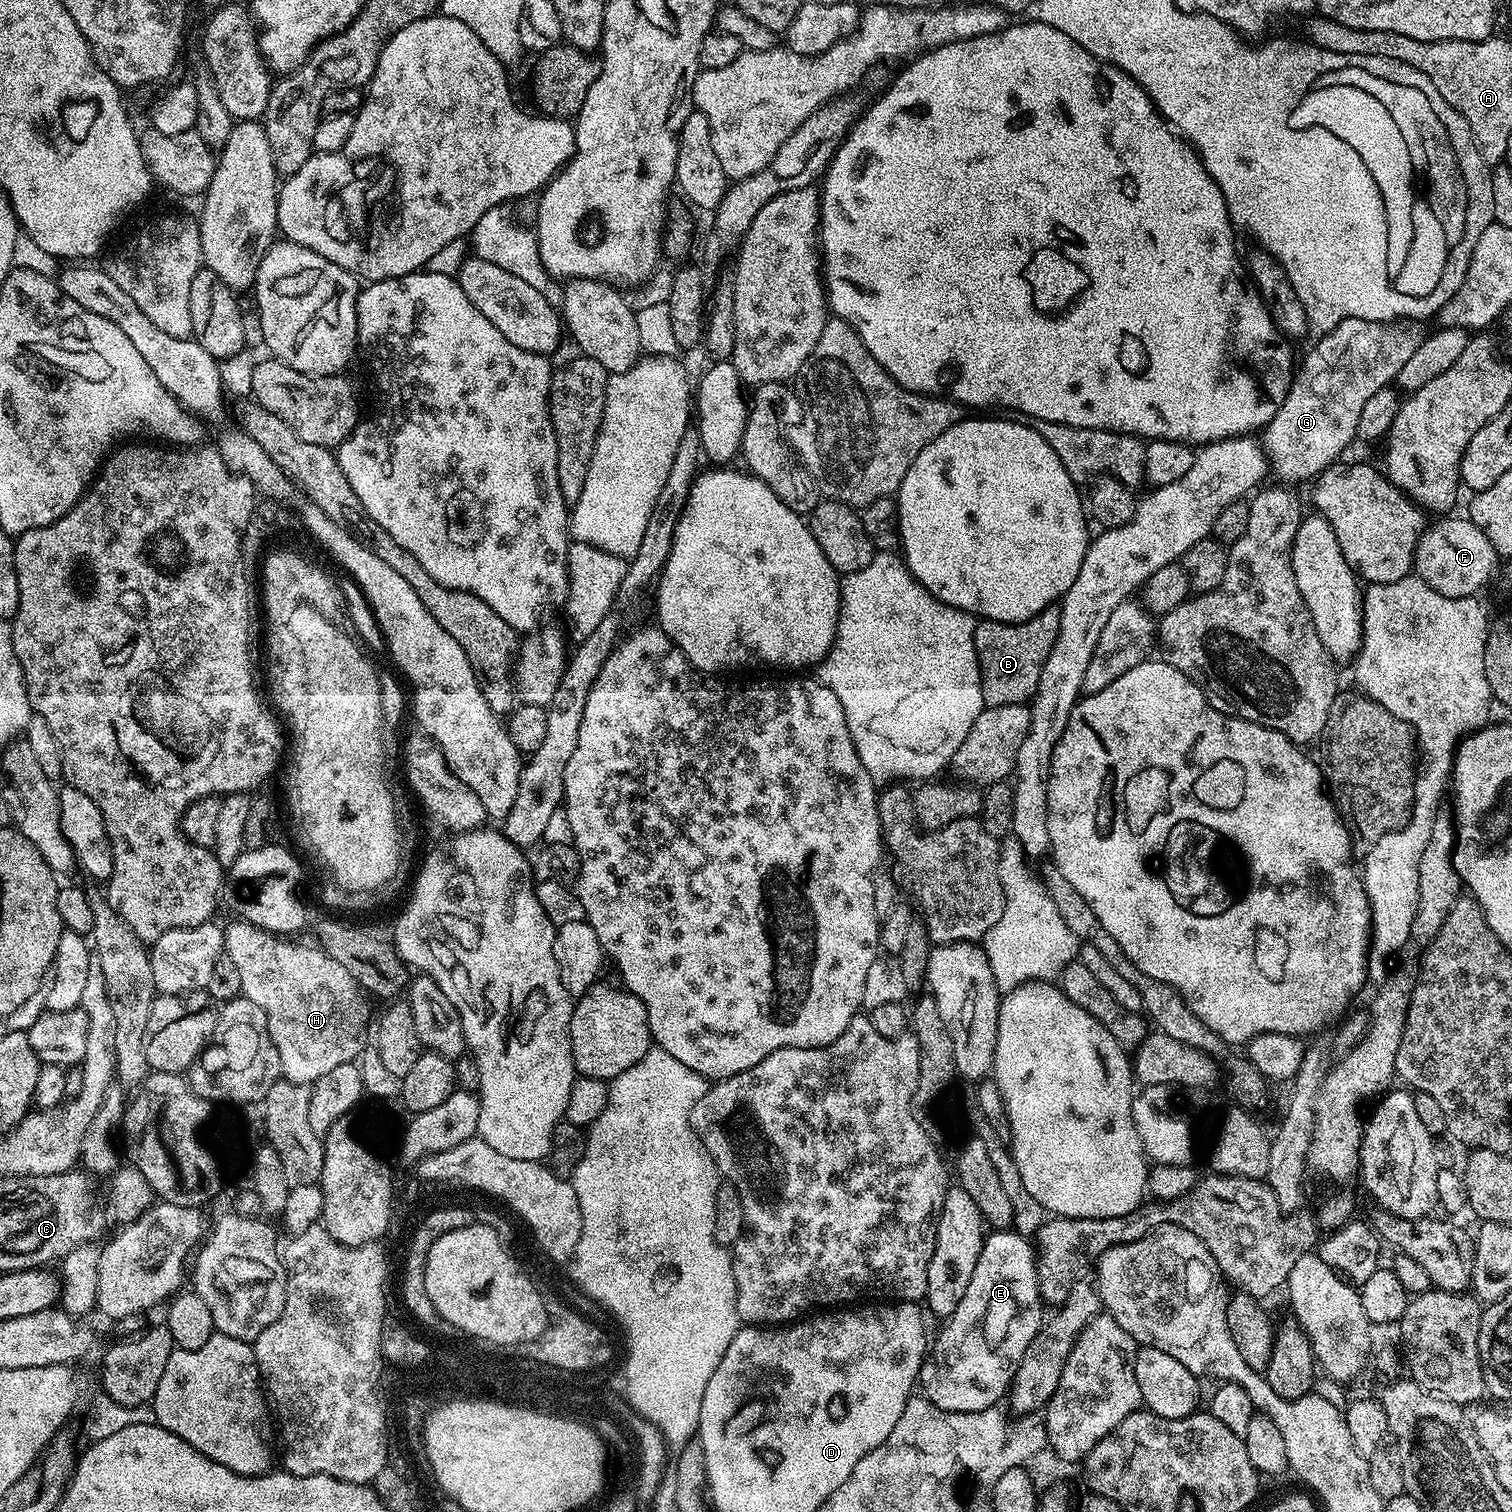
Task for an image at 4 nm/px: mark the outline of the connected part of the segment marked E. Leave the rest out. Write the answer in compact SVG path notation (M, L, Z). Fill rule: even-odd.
M992 1230L985 1235L984 1245L978 1255L977 1266L974 1267L974 1274L970 1279L966 1294L963 1295L961 1302L958 1303L957 1309L954 1310L951 1317L943 1321L944 1329L937 1336L934 1336L930 1344L930 1351L925 1355L924 1364L920 1368L918 1388L919 1391L924 1391L921 1392L923 1399L929 1400L934 1407L941 1408L947 1412L981 1412L987 1408L997 1407L1007 1397L1008 1390L1012 1386L1012 1379L1016 1373L1016 1363L1022 1358L1022 1354L1026 1354L1026 1346L1030 1346L1030 1342L1034 1342L1040 1325L1046 1319L1045 1305L1040 1299L1040 1287L1036 1281L1036 1261L1036 1254L1029 1237L1019 1236L1015 1230Z

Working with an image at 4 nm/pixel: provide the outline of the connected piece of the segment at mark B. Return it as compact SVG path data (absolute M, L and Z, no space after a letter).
M1044 608L1026 622L1003 624L981 619L974 630L974 646L980 663L982 698L987 706L1006 706L1031 701L1036 694L1038 678L1046 658L1058 638L1060 609Z

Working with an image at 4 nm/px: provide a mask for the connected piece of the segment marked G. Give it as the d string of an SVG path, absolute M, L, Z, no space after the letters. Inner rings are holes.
M1346 318L1342 322L1338 322L1338 326L1334 326L1331 330L1329 330L1329 332L1323 333L1323 335L1319 337L1321 340L1318 341L1317 344L1314 345L1313 348L1310 349L1309 352L1305 354L1304 361L1302 361L1301 364L1299 361L1298 367L1295 369L1294 375L1292 377L1292 385L1288 387L1288 393L1286 394L1286 398L1282 402L1282 406L1278 410L1278 414L1274 414L1274 418L1272 419L1272 421L1270 421L1270 423L1266 425L1266 427L1263 429L1262 432L1262 447L1264 450L1264 454L1265 456L1268 457L1270 461L1270 468L1271 471L1274 473L1274 476L1276 472L1277 478L1280 479L1277 481L1288 482L1284 480L1308 480L1308 479L1309 479L1308 481L1311 481L1313 478L1319 476L1320 473L1323 472L1325 468L1329 468L1331 464L1337 463L1337 461L1339 461L1341 457L1343 457L1340 455L1342 455L1343 452L1347 450L1348 443L1350 442L1353 443L1353 441L1356 440L1356 431L1358 430L1358 417L1362 415L1362 406L1366 406L1367 400L1370 397L1372 397L1372 395L1378 394L1378 390L1382 390L1383 388L1389 387L1389 385L1391 385L1393 381L1395 381L1396 375L1398 374L1398 370L1402 370L1402 366L1406 366L1406 361L1408 361L1409 358L1411 358L1411 356L1414 355L1414 350L1418 350L1418 346L1420 345L1420 341L1422 339L1422 331L1420 332L1420 328L1416 324L1404 324L1401 326L1401 328L1392 328L1392 327L1396 327L1396 326L1389 326L1387 323L1378 320L1363 320L1362 318Z

